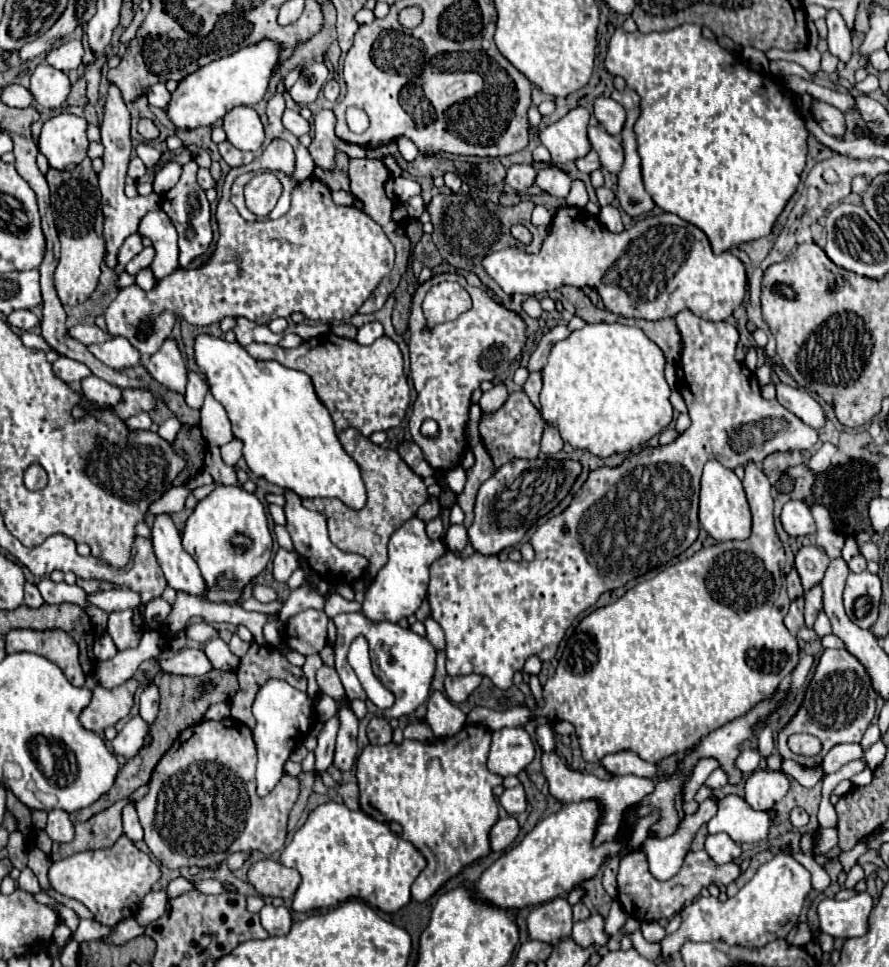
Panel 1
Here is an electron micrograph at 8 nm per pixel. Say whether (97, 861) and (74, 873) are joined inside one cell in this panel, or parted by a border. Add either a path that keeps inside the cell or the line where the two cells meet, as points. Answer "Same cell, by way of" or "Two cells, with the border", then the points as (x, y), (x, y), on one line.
Same cell, by way of (86, 876)

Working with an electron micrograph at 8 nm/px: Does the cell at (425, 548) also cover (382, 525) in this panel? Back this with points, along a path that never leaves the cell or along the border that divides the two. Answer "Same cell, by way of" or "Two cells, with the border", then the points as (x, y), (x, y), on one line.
Two cells, with the border (371, 581), (374, 580), (378, 571), (387, 563), (387, 546), (394, 531), (397, 531), (408, 519), (413, 519), (416, 516)

